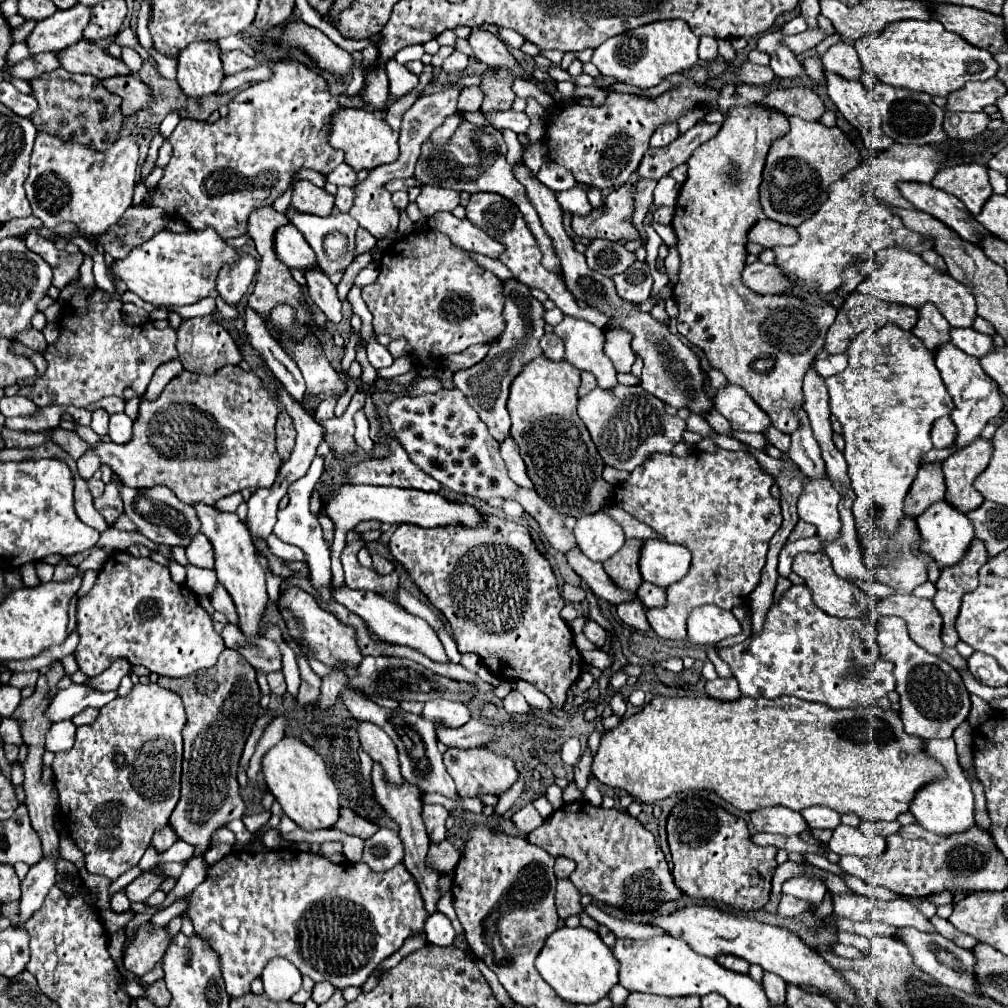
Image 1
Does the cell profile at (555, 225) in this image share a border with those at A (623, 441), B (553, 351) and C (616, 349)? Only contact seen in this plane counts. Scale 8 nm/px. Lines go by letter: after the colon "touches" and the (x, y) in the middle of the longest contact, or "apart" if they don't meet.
A: touches (652, 394)
B: apart
C: touches (631, 334)

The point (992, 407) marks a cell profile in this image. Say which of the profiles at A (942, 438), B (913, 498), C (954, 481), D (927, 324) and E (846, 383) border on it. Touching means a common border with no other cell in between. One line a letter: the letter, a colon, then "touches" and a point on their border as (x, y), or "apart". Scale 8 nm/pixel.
A: touches (955, 435)
B: touches (931, 462)
C: touches (960, 449)
D: touches (941, 346)
E: touches (944, 384)

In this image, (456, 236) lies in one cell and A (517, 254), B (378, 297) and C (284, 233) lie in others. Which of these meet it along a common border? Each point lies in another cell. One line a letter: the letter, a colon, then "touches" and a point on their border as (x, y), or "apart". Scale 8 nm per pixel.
A: touches (488, 234)
B: touches (448, 237)
C: apart

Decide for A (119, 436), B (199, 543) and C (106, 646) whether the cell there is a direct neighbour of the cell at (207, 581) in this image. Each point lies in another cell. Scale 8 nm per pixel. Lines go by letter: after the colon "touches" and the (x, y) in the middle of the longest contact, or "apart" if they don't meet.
A: apart
B: touches (201, 567)
C: touches (190, 589)

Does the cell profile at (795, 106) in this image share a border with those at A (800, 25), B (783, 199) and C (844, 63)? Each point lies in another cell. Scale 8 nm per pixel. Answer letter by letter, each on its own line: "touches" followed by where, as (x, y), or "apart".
A: apart
B: touches (805, 119)
C: apart

